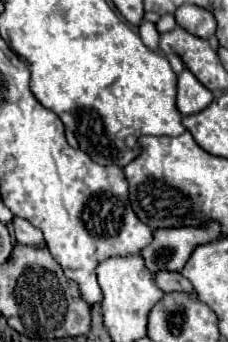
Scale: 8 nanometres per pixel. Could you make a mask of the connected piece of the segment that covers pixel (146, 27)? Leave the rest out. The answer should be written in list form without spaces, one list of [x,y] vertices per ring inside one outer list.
[[[143,20],[141,26],[139,26],[139,36],[141,36],[141,40],[143,40],[143,44],[145,44],[147,48],[159,50],[159,32],[157,32],[155,24]]]

